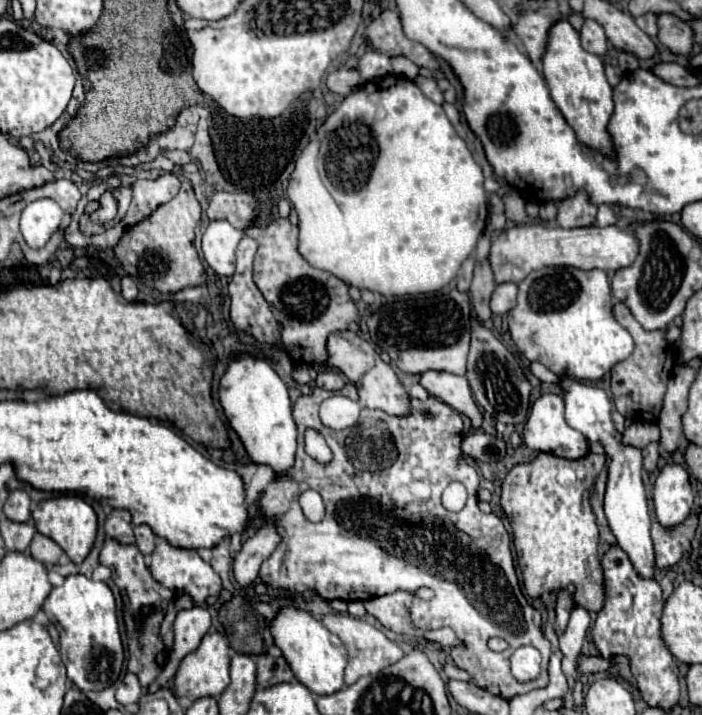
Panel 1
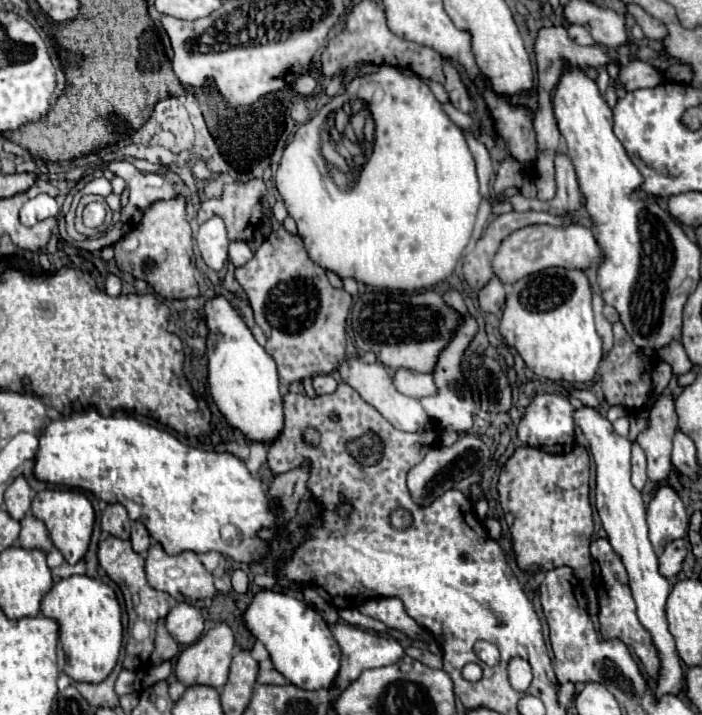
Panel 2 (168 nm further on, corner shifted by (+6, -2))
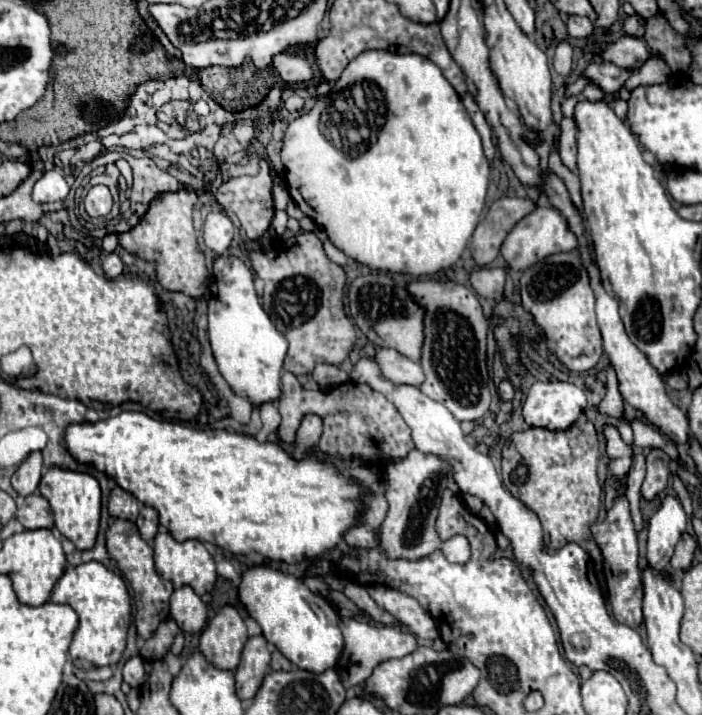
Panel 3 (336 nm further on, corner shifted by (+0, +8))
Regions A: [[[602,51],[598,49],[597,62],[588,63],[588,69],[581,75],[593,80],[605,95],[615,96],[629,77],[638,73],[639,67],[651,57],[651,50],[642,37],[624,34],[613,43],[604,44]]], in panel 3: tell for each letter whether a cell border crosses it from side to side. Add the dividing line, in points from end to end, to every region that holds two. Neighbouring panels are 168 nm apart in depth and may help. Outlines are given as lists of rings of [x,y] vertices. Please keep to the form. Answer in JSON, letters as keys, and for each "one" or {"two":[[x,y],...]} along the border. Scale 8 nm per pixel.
{"A":{"two":[[600,60],[613,62],[624,68],[638,68]]}}

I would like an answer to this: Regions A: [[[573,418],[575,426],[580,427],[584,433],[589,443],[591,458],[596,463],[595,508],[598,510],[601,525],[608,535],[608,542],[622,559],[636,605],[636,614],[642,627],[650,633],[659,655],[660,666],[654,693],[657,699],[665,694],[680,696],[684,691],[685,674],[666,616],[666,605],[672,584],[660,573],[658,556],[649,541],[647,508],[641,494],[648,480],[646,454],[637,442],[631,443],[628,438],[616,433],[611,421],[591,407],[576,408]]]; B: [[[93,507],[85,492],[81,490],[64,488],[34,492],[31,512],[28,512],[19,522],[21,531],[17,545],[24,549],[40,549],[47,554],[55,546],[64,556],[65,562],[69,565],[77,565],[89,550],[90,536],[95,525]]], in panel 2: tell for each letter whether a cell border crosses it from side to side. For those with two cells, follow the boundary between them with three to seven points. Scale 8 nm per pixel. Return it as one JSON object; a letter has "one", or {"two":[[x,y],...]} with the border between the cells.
{"A":{"two":[[631,443],[630,481],[640,491]]},"B":{"two":[[31,511],[44,524],[53,545]]}}

